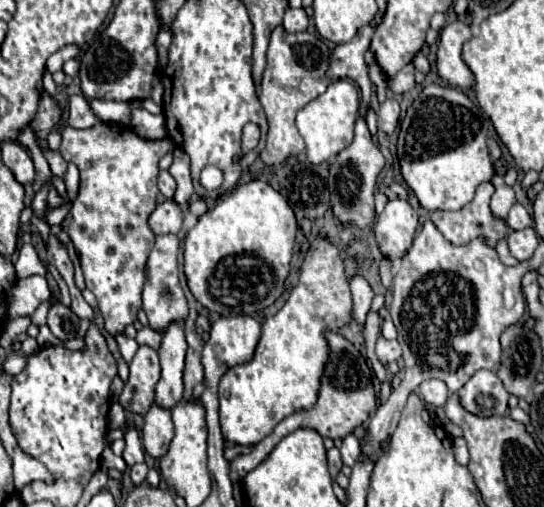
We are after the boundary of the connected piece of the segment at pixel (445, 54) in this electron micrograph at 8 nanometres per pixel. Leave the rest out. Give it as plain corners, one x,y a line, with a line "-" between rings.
461,21
447,23
439,33
439,49
437,49
435,69
437,69
437,75
447,85
453,85
459,89
469,89
475,83
471,69
461,59
461,47
469,39
471,39
471,31

